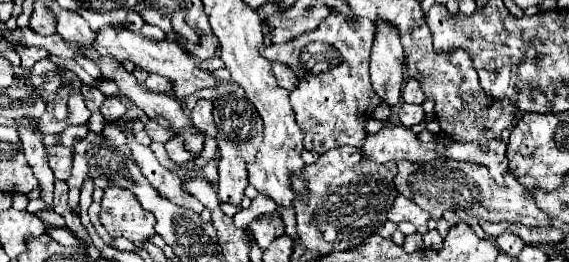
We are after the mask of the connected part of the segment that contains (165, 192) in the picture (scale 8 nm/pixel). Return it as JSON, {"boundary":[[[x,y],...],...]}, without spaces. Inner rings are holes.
{"boundary":[[[130,141],[130,151],[140,167],[140,171],[144,173],[144,177],[150,181],[150,185],[158,191],[160,197],[168,199],[170,203],[176,203],[184,209],[192,209],[196,213],[200,213],[204,207],[200,205],[200,201],[196,201],[192,195],[188,195],[184,189],[182,189],[182,181],[172,173],[168,171],[166,167],[162,167],[152,149],[146,147],[146,145],[138,145],[136,141]]]}

